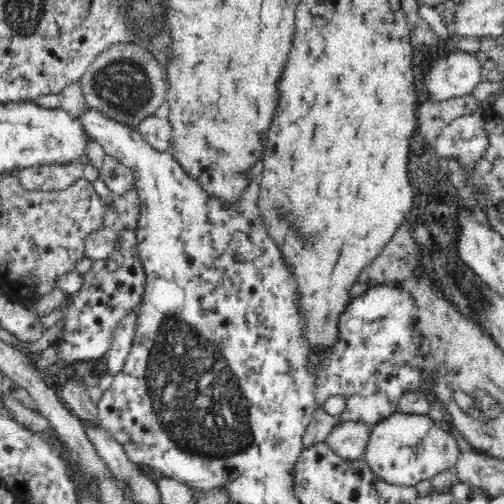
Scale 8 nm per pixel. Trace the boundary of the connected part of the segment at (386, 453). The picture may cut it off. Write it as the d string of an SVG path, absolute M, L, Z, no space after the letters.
M394 413L373 425L370 442L364 459L380 479L390 484L412 484L422 480L432 480L444 470L454 467L458 461L460 448L456 439L441 429L428 414L417 415Z

